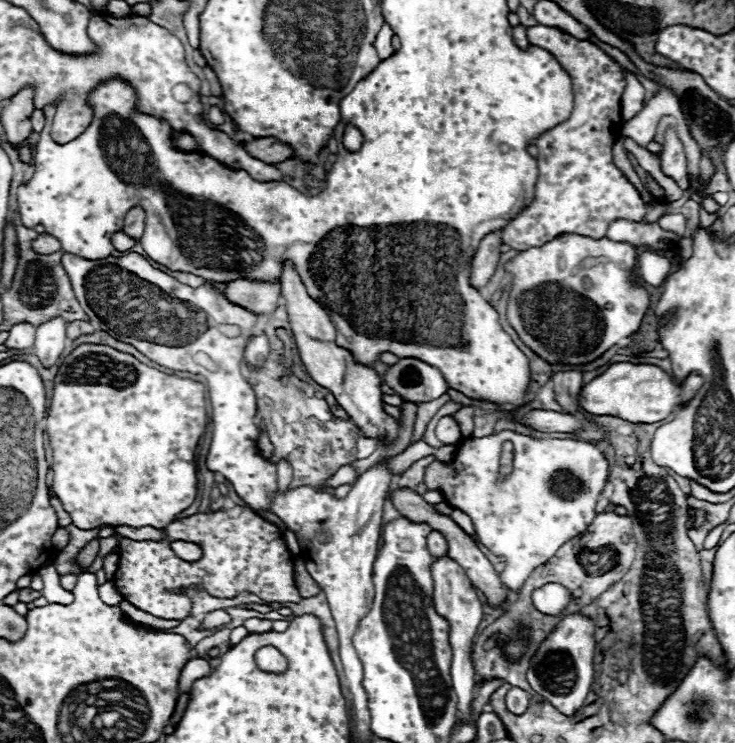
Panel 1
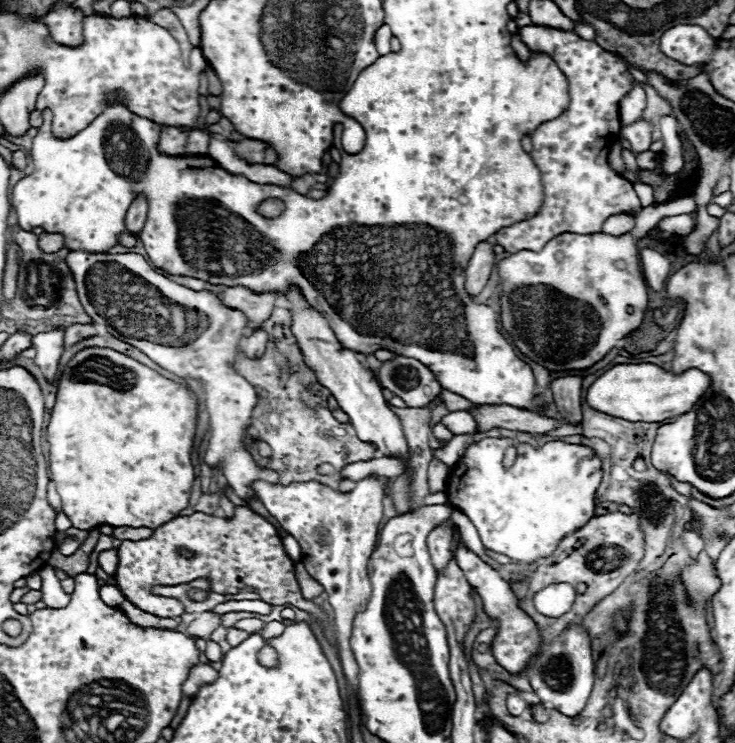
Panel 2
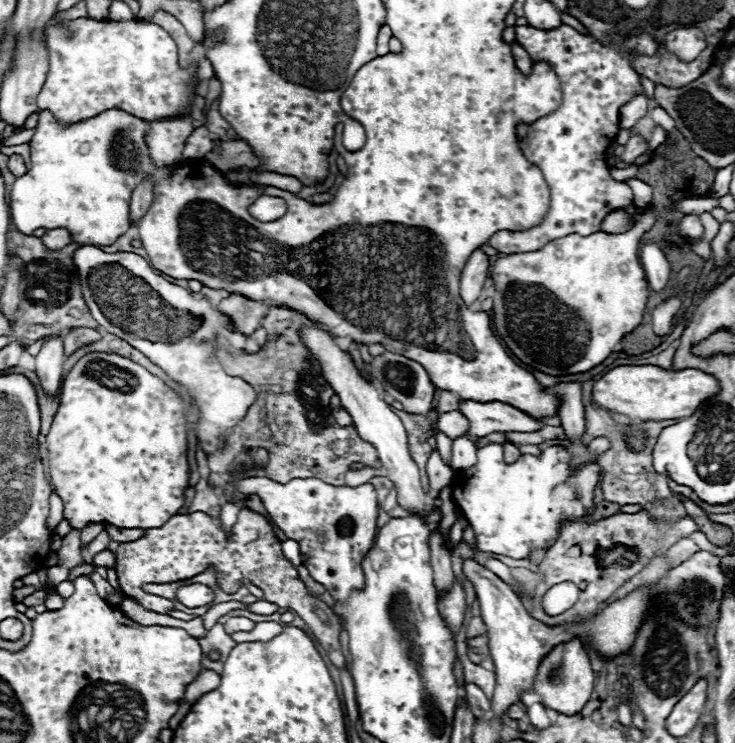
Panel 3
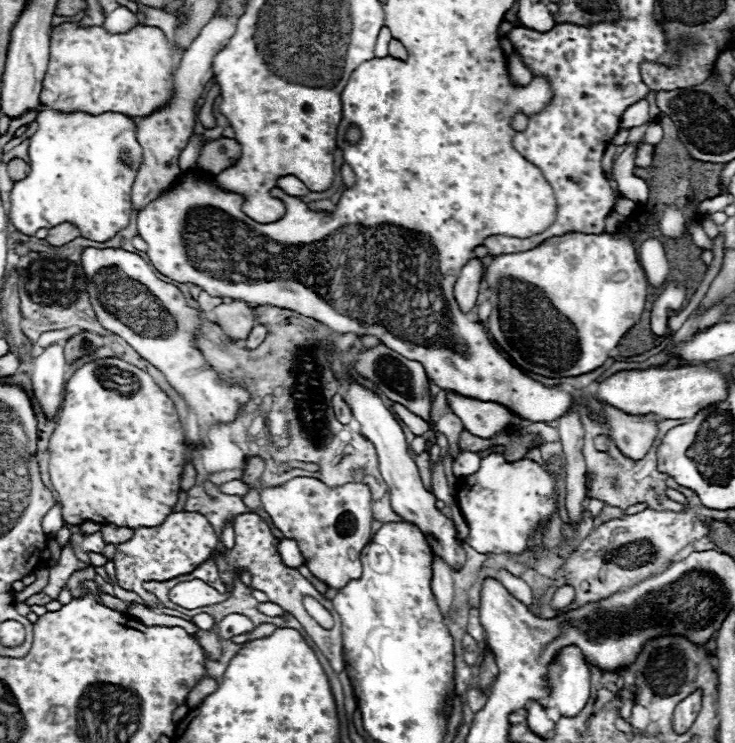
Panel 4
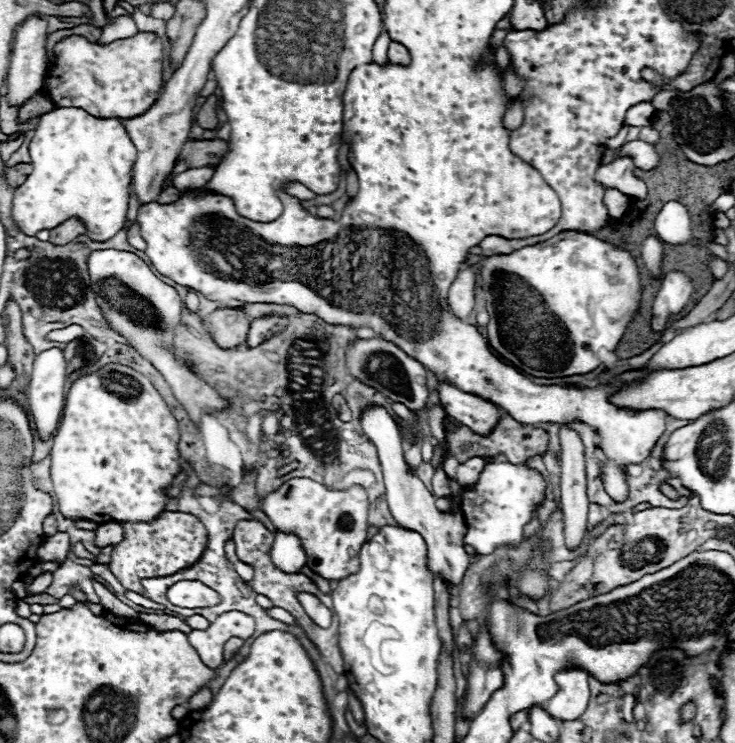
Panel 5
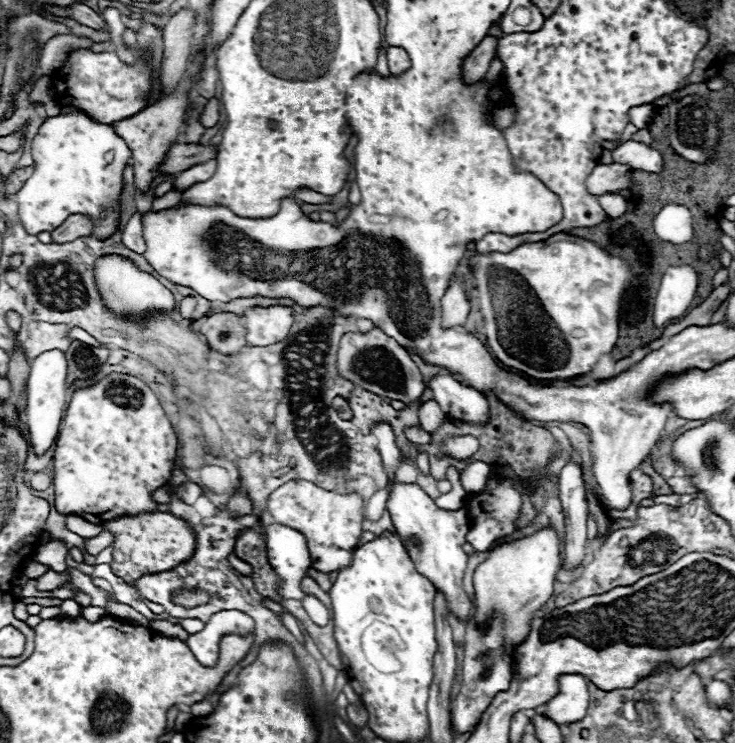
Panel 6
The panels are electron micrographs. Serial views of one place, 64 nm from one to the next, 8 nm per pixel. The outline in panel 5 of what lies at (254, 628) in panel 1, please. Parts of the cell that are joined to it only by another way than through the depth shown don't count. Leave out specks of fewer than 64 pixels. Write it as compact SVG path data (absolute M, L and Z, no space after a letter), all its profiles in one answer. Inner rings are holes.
M224 612L220 614L208 630L194 630L188 634L190 644L194 644L196 652L202 656L202 662L210 668L218 668L222 664L224 642L232 636L248 640L254 634L254 620L242 612Z

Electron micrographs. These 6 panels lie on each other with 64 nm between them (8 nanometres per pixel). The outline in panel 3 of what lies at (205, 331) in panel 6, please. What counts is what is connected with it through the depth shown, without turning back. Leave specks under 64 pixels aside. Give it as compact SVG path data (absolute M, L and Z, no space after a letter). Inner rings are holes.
M230 294L218 304L218 310L226 312L232 318L238 332L250 336L250 332L260 328L260 320L266 316L270 306L270 302L256 302L242 294Z

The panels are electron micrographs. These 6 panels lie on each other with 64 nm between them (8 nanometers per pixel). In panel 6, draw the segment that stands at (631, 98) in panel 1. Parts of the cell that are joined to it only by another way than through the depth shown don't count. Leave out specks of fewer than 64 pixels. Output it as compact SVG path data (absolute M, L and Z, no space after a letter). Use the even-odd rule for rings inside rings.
M642 104L642 106L630 108L630 112L628 112L630 122L636 128L648 128L650 126L650 120L652 120L652 110L654 110L652 104Z

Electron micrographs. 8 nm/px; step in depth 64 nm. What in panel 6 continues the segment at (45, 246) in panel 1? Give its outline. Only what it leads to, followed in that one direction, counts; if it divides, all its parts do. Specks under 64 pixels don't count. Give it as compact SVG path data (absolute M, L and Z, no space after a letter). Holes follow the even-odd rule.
M72 214L70 218L66 218L64 224L60 224L56 230L52 230L52 242L64 244L70 240L76 240L78 236L88 236L90 232L92 232L90 218L80 216L80 214Z

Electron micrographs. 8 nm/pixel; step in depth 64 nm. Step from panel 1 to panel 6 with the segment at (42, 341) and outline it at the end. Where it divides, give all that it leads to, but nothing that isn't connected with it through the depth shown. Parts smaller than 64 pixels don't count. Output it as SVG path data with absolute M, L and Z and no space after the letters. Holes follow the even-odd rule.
M62 350L42 352L32 360L30 378L26 386L26 414L24 424L28 428L28 438L36 454L44 454L56 440L60 424L66 410L66 356Z

